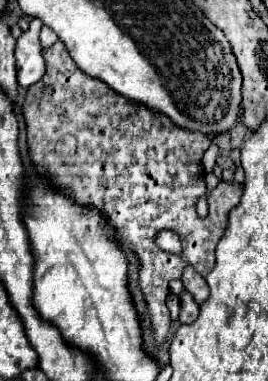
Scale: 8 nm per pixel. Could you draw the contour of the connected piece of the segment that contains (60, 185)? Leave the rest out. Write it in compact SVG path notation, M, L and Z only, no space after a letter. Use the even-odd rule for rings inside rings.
M57 40L51 48L45 48L43 56L47 60L47 72L37 84L29 86L27 98L23 102L29 156L35 168L41 174L47 174L47 178L59 192L75 198L77 202L93 204L105 210L105 214L113 220L117 228L117 236L121 238L123 246L131 248L141 260L141 290L145 294L145 302L151 312L155 338L159 342L165 342L169 324L171 324L169 310L165 306L169 280L181 278L181 272L185 270L187 264L191 264L201 276L207 276L211 272L215 264L217 242L225 234L231 208L235 208L243 196L243 186L237 182L227 182L227 184L223 182L211 192L207 192L205 180L203 180L201 156L211 142L205 134L179 128L165 114L153 112L147 106L113 92L105 82L87 76L77 68L77 64L69 56L61 40ZM45 84L53 86L51 96L43 94ZM201 196L207 196L207 202L209 202L207 218L197 216L197 200ZM161 230L171 230L179 236L183 244L181 254L171 254L155 246L155 238Z

